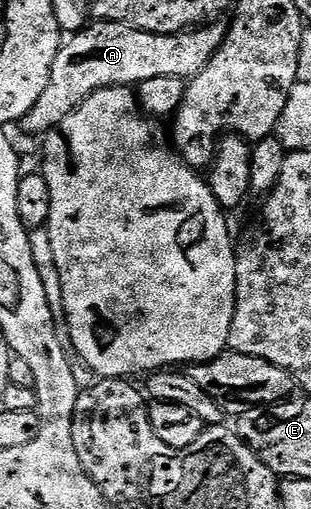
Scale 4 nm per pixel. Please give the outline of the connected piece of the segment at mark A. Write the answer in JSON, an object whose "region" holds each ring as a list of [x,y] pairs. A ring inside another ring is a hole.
{"region":[[[93,20],[61,44],[58,59],[54,59],[54,67],[50,67],[50,83],[46,83],[42,99],[26,111],[24,118],[18,122],[18,129],[24,133],[47,135],[99,89],[115,85],[137,87],[148,79],[197,77],[202,67],[206,67],[206,63],[210,63],[222,47],[228,30],[227,24],[209,23],[182,33],[158,35],[131,29],[122,23]]]}

